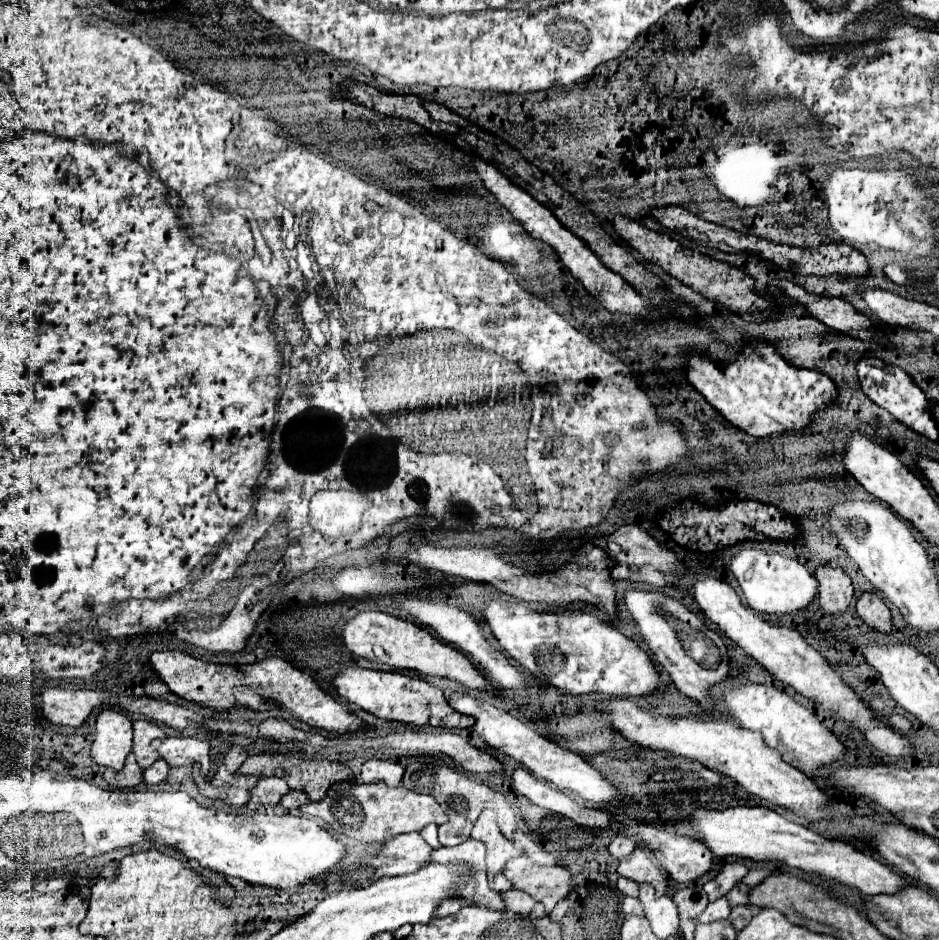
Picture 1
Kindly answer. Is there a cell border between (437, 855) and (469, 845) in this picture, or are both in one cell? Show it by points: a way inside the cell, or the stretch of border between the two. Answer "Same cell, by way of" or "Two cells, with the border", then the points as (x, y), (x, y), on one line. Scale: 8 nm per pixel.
Same cell, by way of (453, 852)

